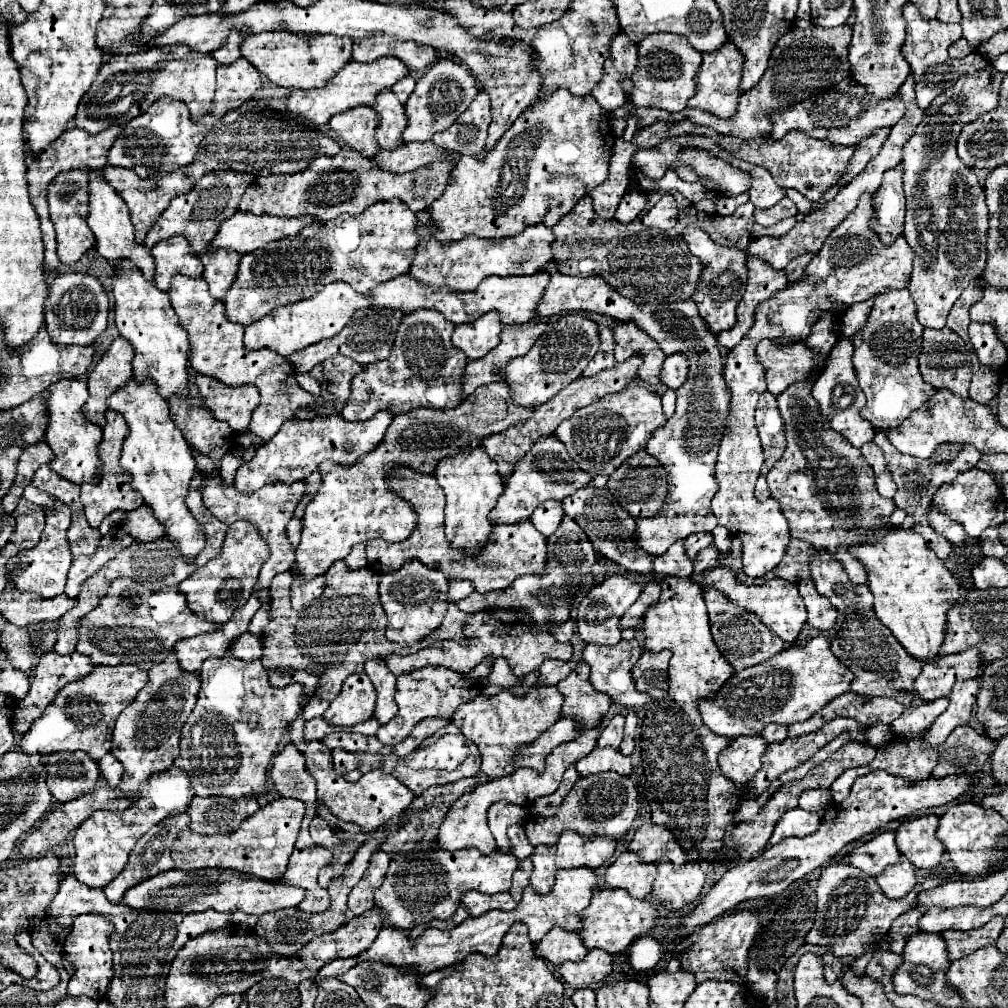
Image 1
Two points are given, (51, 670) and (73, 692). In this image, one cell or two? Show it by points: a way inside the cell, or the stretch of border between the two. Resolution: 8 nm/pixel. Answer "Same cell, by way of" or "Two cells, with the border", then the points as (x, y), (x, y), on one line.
Two cells, with the border (23, 734), (43, 714), (45, 708), (53, 702), (57, 692), (65, 684), (83, 678), (83, 676), (89, 674), (90, 669), (93, 669), (94, 665)

